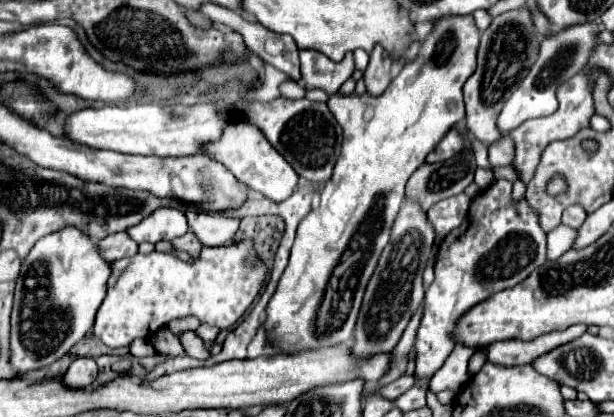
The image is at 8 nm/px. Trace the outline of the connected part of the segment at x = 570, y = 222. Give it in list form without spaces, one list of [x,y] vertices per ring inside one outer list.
[[[570,206],[562,214],[562,224],[570,226],[570,228],[580,228],[584,224],[584,220],[586,220],[586,212],[582,206]]]

